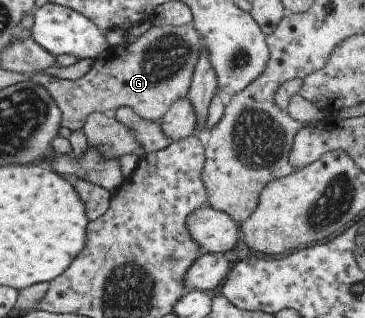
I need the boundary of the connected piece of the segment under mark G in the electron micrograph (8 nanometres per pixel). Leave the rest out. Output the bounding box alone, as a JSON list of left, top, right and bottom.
[30,24,201,132]

